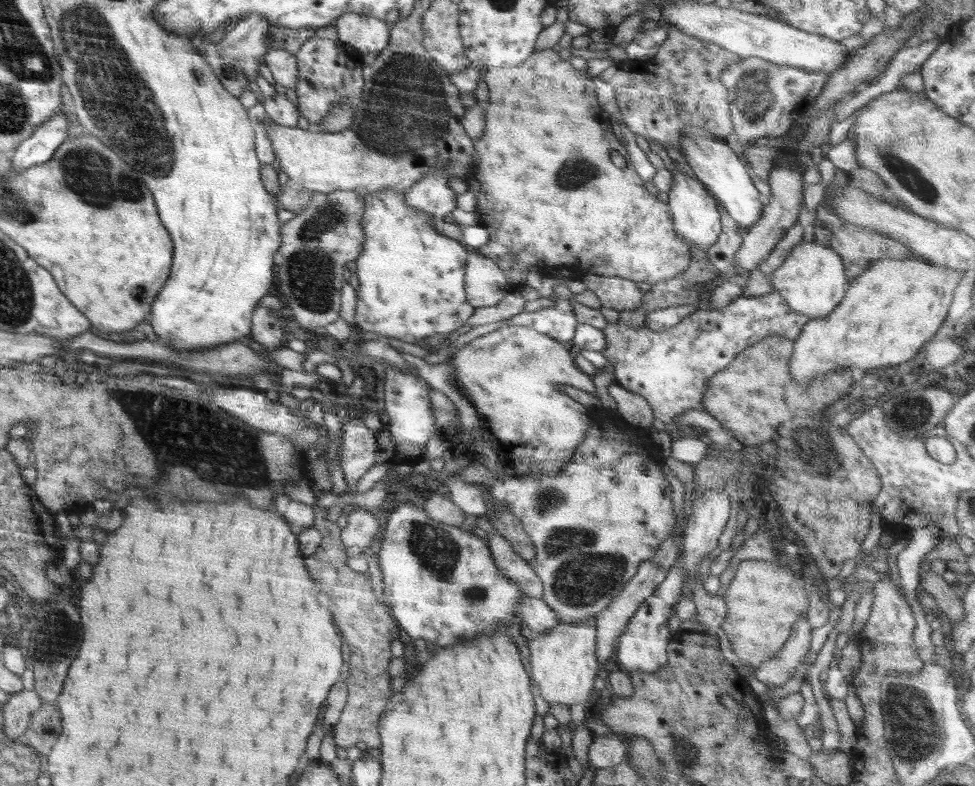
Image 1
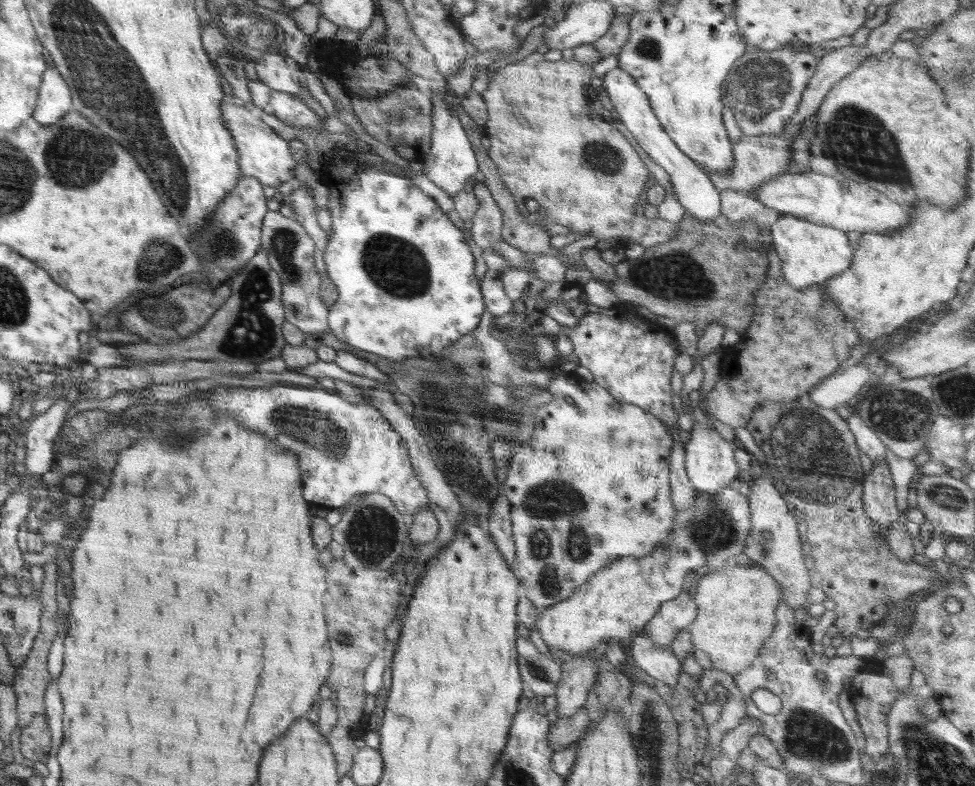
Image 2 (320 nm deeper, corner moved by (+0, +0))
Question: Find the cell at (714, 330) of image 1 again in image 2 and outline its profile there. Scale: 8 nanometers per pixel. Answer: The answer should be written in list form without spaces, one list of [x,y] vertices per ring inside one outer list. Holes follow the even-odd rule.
[[[613,306],[599,312],[586,311],[568,335],[579,365],[587,368],[594,382],[608,390],[618,402],[639,406],[662,423],[677,423],[678,414],[672,405],[672,378],[678,343],[674,333],[659,323],[650,322],[632,310]]]

